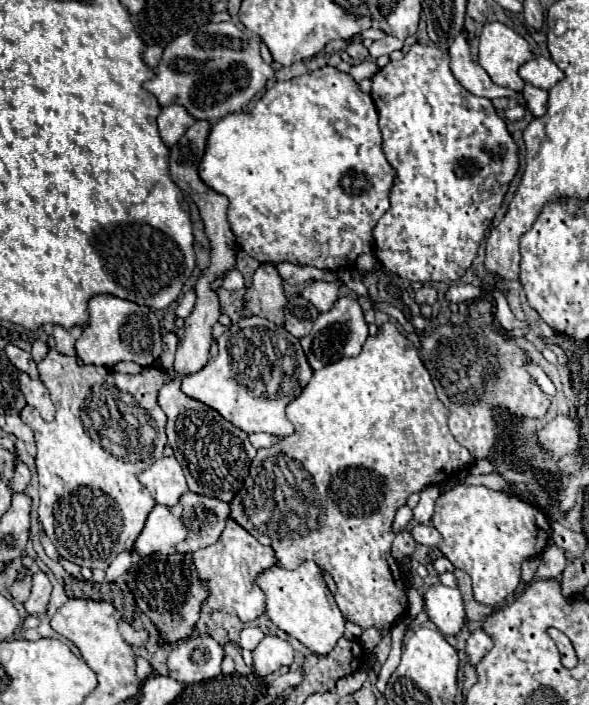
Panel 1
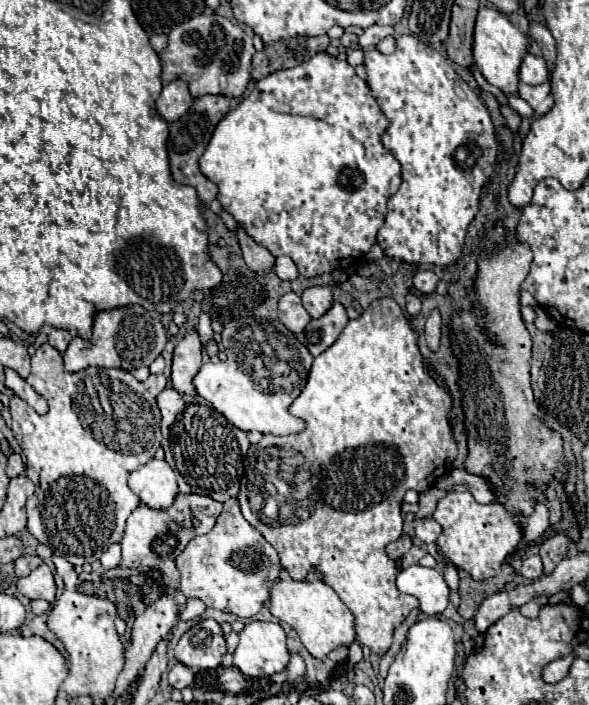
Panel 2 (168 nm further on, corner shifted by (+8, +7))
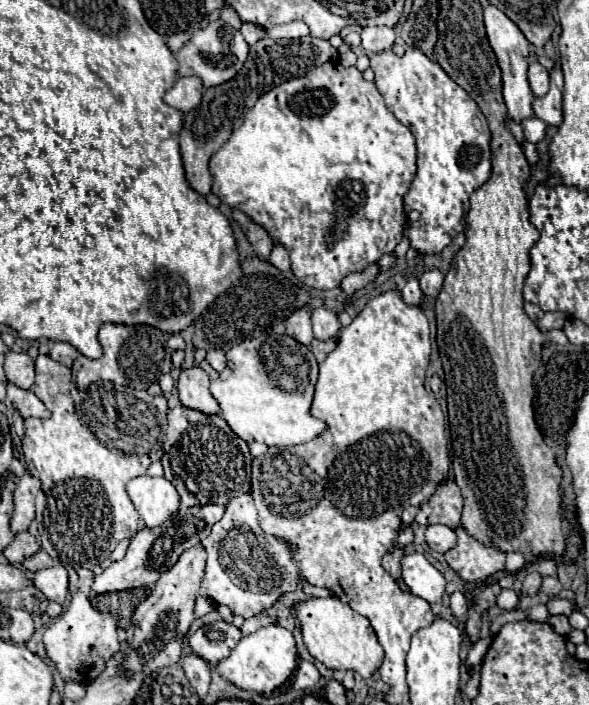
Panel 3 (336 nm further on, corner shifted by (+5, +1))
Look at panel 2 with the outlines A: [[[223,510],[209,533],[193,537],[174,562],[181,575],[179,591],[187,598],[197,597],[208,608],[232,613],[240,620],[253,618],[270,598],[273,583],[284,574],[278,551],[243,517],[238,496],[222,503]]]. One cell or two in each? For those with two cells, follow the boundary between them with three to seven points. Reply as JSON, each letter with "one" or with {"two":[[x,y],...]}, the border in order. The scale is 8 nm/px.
{"A":"one"}

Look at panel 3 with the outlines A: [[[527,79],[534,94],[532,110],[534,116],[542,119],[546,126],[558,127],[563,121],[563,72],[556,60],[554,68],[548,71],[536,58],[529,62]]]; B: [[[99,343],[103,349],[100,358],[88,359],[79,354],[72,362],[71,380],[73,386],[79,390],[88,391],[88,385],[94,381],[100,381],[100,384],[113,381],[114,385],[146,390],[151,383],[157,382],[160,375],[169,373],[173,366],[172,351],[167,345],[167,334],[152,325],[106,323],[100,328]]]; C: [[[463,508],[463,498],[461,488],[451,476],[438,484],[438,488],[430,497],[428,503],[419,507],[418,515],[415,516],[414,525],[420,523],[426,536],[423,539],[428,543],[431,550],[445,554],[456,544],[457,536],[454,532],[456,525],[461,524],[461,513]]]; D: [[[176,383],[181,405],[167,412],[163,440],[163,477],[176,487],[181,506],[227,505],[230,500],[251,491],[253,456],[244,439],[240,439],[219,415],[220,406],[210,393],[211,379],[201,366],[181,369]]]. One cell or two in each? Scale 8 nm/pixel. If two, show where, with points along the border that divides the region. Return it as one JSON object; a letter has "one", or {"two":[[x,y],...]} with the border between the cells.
{"A":{"two":[[549,71],[548,89],[544,94],[535,97]]},"B":"one","C":{"two":[[423,527],[438,523],[445,524],[453,529]]},"D":{"two":[[181,405],[183,404],[207,413],[218,414]]}}

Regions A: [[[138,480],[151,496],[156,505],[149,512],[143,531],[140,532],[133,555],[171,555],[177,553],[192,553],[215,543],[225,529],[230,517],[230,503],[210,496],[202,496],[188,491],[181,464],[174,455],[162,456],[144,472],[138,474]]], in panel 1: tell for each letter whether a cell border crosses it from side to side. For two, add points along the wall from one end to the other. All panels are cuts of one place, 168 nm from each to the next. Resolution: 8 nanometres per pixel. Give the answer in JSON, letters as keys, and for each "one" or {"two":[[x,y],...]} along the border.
{"A":{"two":[[187,491],[173,505],[156,503]]}}

